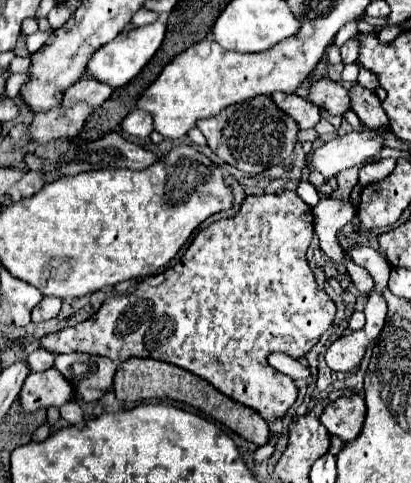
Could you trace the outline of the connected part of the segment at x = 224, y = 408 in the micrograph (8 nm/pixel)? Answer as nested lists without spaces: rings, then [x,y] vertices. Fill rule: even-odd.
[[[124,360],[122,364],[118,364],[116,376],[114,376],[114,392],[116,392],[116,398],[130,400],[130,402],[152,400],[152,398],[158,398],[158,400],[168,398],[168,400],[186,402],[186,404],[198,408],[200,412],[212,416],[214,420],[222,422],[224,426],[228,426],[232,432],[240,434],[248,442],[254,442],[256,446],[264,446],[270,438],[268,424],[262,420],[260,414],[256,414],[256,410],[238,404],[236,400],[218,392],[212,384],[208,384],[200,376],[186,372],[182,368],[176,368],[172,364],[164,364],[158,360]]]

